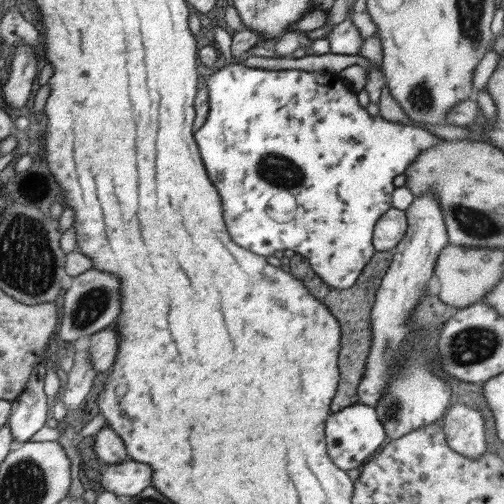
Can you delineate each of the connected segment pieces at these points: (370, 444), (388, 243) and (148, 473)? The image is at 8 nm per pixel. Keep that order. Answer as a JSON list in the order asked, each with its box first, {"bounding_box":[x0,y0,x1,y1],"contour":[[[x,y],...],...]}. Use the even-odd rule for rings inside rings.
[{"bounding_box":[324,402,385,472],"contour":[[[359,402],[331,414],[324,426],[324,441],[327,442],[329,458],[337,468],[348,472],[371,458],[383,444],[385,436],[382,422],[375,414],[374,407]]]},{"bounding_box":[372,208,406,251],"contour":[[[389,208],[375,221],[372,231],[372,246],[374,251],[392,250],[405,235],[406,216],[403,210]]]},{"bounding_box":[94,458,153,500],"contour":[[[131,458],[128,461],[119,462],[119,464],[107,464],[105,472],[99,476],[94,484],[99,491],[113,491],[128,500],[141,494],[153,484],[153,467],[151,464],[145,464],[143,461],[136,461]]]}]

